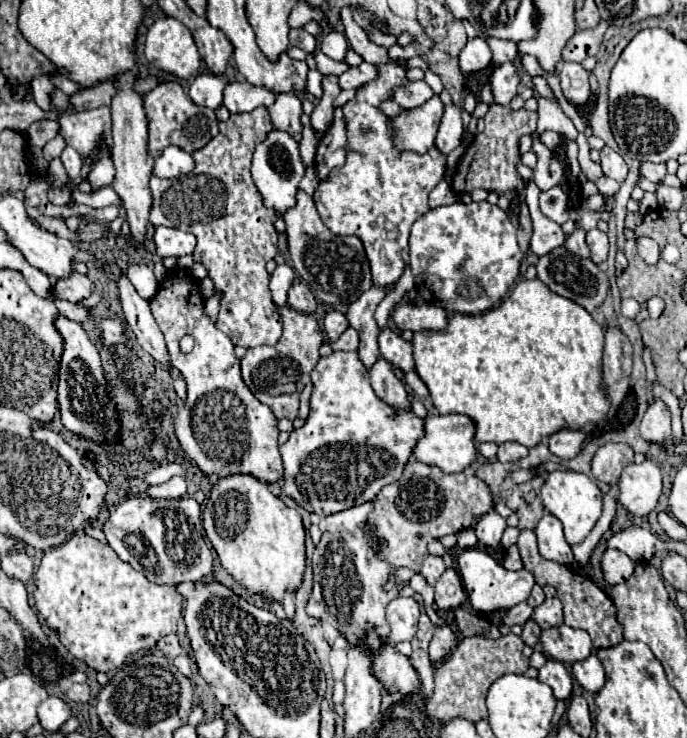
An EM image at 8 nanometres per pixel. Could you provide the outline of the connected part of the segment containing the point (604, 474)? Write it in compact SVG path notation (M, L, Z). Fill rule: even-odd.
M607 443L593 457L593 475L597 481L615 485L621 471L633 463L633 449L627 443Z

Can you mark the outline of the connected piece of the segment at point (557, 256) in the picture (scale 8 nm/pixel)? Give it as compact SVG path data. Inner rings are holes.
M559 247L559 249L551 251L549 255L541 257L537 263L537 275L553 293L573 299L575 303L585 307L589 313L605 301L607 291L609 291L607 275L591 259L581 259L573 253L569 253L565 247Z

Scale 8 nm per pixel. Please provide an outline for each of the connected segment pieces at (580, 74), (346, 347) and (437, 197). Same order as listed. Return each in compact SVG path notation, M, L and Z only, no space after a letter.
M563 63L559 79L565 99L577 107L585 107L591 97L591 87L589 87L589 73L581 67L581 63Z
M353 327L345 329L343 335L335 343L331 343L331 347L335 351L357 351L357 347L359 347L359 335L357 335L357 331Z
M441 179L441 181L433 187L433 191L431 191L431 195L429 195L429 207L431 207L431 209L433 209L433 207L439 207L439 205L445 205L445 203L455 203L455 201L457 201L457 195L455 195L451 183L447 183L445 179Z

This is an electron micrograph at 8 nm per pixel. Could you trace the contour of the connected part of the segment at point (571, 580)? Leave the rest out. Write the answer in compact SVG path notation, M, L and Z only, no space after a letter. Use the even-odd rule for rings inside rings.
M523 529L519 533L517 547L521 551L523 569L527 569L535 577L535 583L541 585L541 587L553 585L557 589L557 597L563 603L563 611L565 611L565 623L569 627L585 629L591 635L595 649L599 649L599 647L613 647L613 645L621 643L621 639L623 639L623 627L617 621L617 607L613 605L611 597L607 597L589 577L575 573L567 565L559 565L559 563L553 563L553 561L543 559L539 555L539 551L537 551L535 531Z

